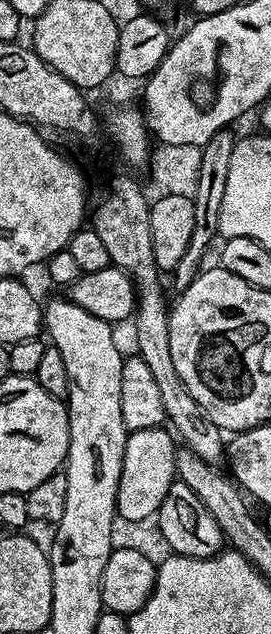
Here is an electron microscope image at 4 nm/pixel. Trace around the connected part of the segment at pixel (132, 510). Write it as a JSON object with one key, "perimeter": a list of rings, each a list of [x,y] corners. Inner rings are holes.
{"perimeter":[[[162,426],[127,433],[120,488],[116,492],[116,514],[121,521],[123,518],[126,522],[142,522],[145,518],[153,519],[157,515],[168,488],[176,481],[178,449],[175,435]]]}

